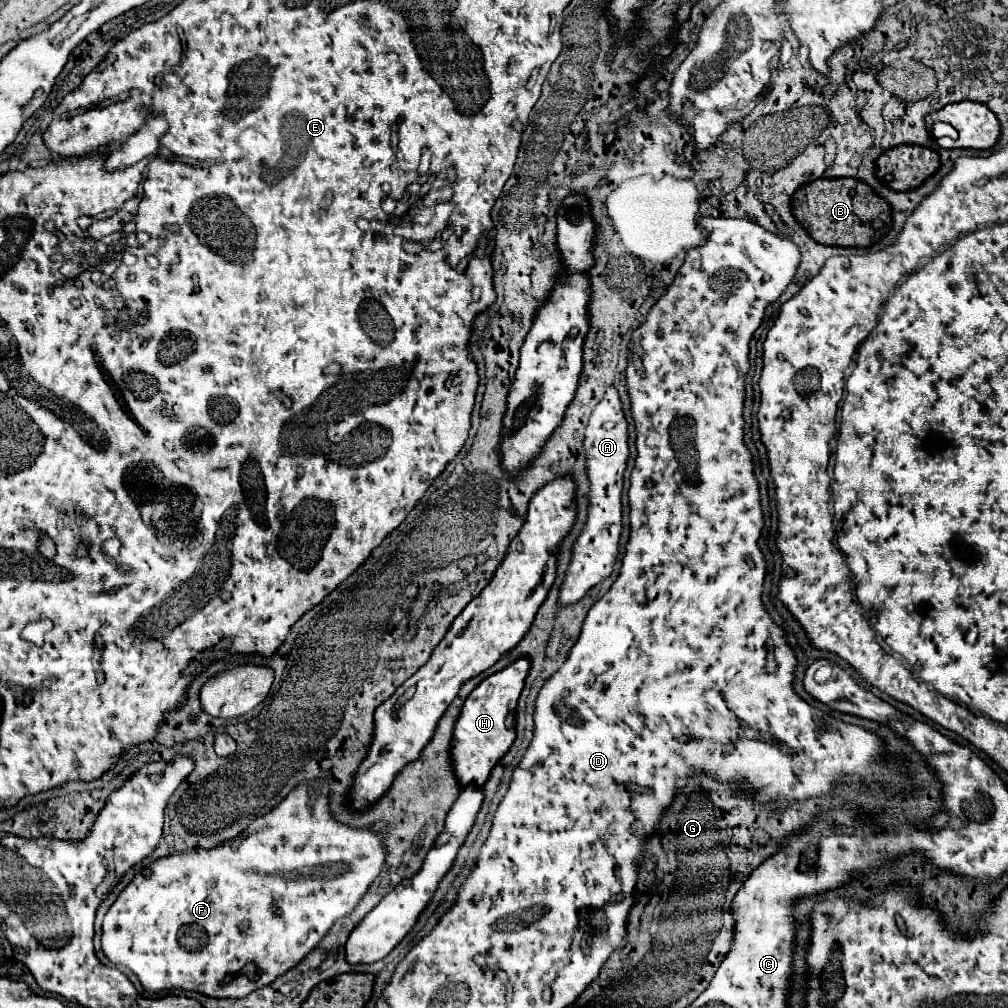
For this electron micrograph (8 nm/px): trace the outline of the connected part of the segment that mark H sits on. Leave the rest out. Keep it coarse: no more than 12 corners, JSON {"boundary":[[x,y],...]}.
{"boundary":[[530,660],[466,698],[452,740],[462,786],[484,786],[516,738]]}

